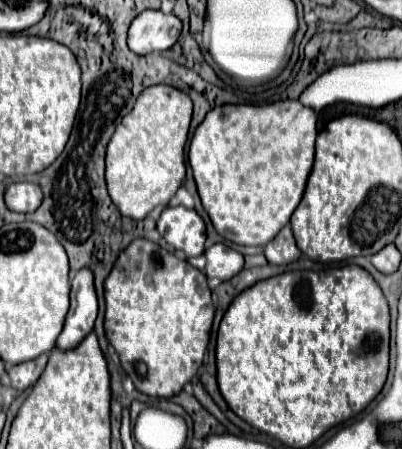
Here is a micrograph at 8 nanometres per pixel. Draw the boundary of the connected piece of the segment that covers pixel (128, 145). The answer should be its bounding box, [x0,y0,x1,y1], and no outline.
[105,85,193,219]

